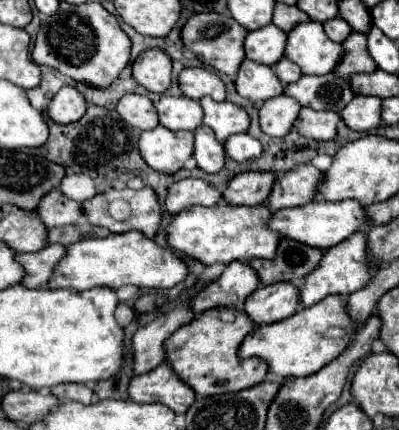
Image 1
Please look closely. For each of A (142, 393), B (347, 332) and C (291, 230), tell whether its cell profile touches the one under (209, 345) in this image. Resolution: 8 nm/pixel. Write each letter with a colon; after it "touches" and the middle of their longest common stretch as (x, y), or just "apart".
A: touches (180, 378)
B: touches (251, 356)
C: apart

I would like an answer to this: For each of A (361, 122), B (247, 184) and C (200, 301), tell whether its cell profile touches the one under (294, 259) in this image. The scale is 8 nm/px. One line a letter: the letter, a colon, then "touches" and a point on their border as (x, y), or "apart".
A: apart
B: apart
C: touches (255, 271)

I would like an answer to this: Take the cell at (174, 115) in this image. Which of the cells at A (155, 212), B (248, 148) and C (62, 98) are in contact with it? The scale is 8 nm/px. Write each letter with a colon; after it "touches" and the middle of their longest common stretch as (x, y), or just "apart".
A: apart
B: apart
C: apart

